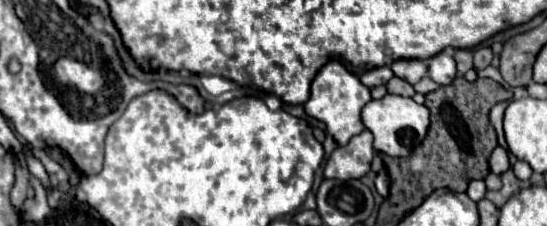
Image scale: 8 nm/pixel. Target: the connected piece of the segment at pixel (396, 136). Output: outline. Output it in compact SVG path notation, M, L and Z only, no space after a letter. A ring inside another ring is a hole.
M385 95L383 99L369 101L361 111L363 125L375 137L375 151L385 153L389 157L407 157L411 151L423 141L429 127L429 109L425 105L417 105L413 99L399 95Z

